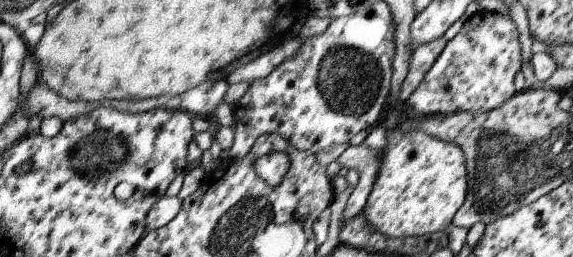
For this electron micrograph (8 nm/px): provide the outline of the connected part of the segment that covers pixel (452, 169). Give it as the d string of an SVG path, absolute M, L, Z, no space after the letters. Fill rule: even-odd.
M413 129L401 134L393 132L382 152L377 179L362 211L370 225L390 238L413 238L447 230L467 197L469 177L463 150L453 142L427 135L421 129Z

